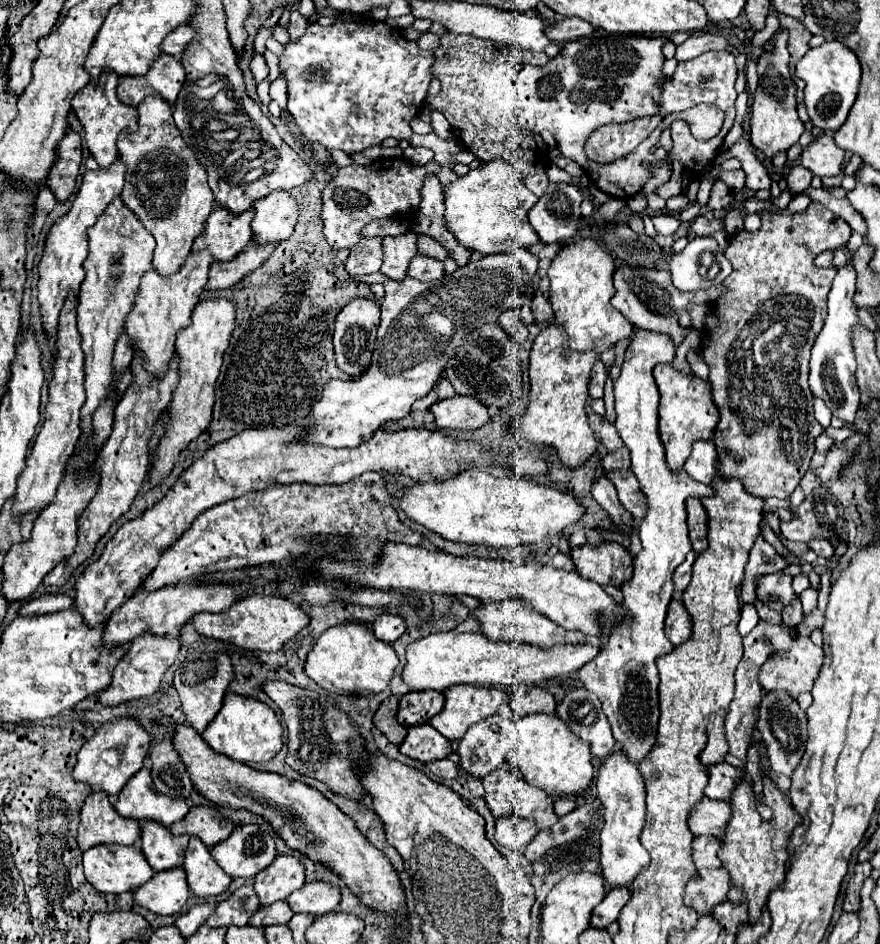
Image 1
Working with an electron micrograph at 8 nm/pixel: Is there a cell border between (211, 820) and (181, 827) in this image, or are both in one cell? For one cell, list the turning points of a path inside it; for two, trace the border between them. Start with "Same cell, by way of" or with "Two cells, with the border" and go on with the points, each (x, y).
Same cell, by way of (211, 822)

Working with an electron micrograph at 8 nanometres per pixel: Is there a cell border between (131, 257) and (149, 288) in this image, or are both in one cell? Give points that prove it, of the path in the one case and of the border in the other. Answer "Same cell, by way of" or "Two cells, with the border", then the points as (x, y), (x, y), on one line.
Two cells, with the border (124, 329), (126, 317), (129, 315), (132, 307), (134, 307), (134, 299), (138, 295), (139, 284), (143, 274), (153, 266)

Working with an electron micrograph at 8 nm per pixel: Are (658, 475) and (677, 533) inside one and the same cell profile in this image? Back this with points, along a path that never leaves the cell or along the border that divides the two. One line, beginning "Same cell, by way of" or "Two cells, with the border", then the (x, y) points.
Same cell, by way of (678, 515)

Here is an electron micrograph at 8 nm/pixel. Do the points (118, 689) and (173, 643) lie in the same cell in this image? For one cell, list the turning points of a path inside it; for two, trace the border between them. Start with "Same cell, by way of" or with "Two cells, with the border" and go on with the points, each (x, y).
Same cell, by way of (119, 693), (146, 689), (152, 663)

